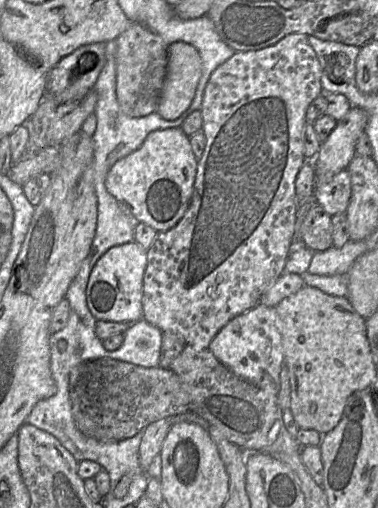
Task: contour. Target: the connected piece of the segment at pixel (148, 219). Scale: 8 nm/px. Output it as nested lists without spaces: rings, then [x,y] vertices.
[[[181,127],[159,129],[149,133],[136,151],[111,167],[105,185],[111,195],[130,209],[136,222],[162,232],[174,227],[187,211],[193,196],[197,166],[190,136]]]

